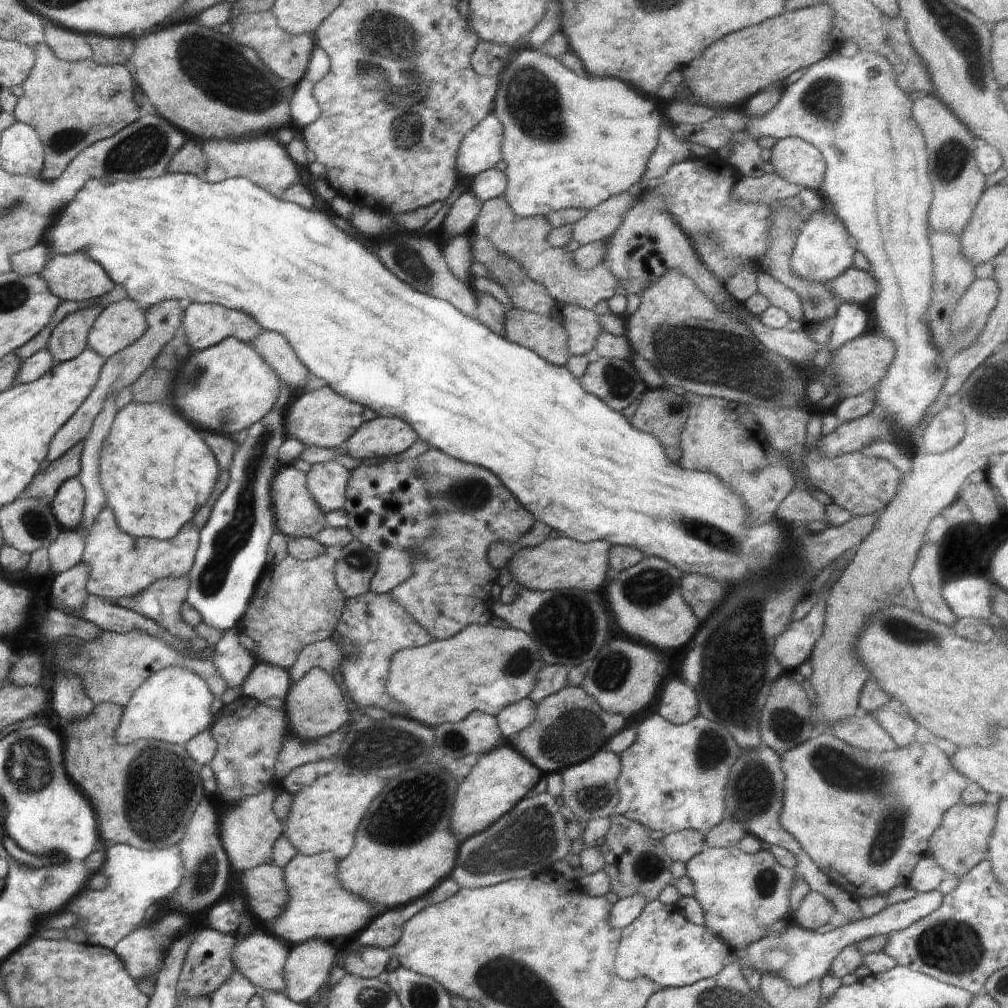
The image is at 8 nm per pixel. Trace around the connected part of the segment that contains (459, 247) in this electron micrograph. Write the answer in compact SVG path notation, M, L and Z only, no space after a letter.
M465 235L450 237L444 243L441 251L446 264L456 275L456 278L459 278L463 283L471 285L469 280L471 277L470 265L474 260L469 239Z

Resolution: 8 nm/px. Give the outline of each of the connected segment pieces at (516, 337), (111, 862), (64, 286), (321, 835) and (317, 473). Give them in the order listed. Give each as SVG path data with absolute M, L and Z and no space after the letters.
M514 307L505 312L504 337L533 350L541 359L559 367L564 367L571 357L568 333L556 317Z
M129 844L106 845L105 863L102 872L108 876L106 890L84 890L82 896L72 900L66 911L82 916L82 926L90 936L90 942L114 948L134 928L141 926L146 910L156 902L167 902L183 883L183 857L179 846L145 851Z
M85 252L54 254L41 274L62 301L89 301L108 294L115 281Z
M334 770L317 776L310 786L293 795L291 811L284 822L286 826L284 834L298 848L298 853L305 855L332 853L341 860L352 852L358 824L372 804L372 800L382 790L384 779L376 775L342 774Z
M336 461L313 464L307 472L307 489L325 514L343 508L349 476L350 471Z

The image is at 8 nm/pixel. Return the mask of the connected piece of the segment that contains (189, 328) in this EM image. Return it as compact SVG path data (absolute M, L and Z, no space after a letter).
M191 303L184 311L181 333L187 336L192 344L192 350L201 351L222 342L228 337L234 337L242 342L251 344L262 332L262 328L252 320L252 316L212 303Z

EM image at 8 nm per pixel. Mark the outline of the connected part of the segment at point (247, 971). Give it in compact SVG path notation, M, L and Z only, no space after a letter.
M255 930L244 939L236 937L236 940L235 947L231 951L234 969L238 969L250 982L264 991L283 993L286 986L284 965L289 955L290 946L274 934L270 936L260 930Z

